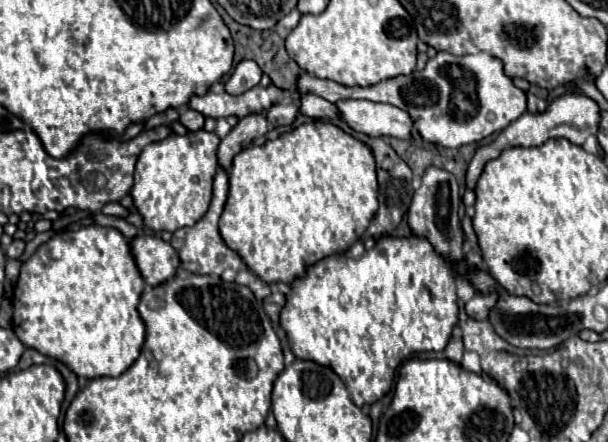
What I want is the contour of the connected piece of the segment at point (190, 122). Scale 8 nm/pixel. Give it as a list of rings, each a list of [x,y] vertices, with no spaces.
[[[183,109],[181,119],[179,119],[189,131],[199,131],[203,127],[203,115],[193,111],[193,109]]]

